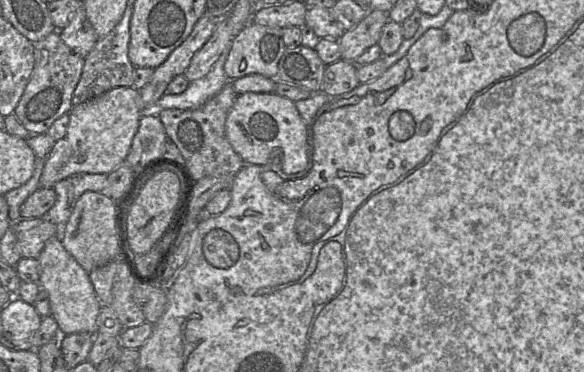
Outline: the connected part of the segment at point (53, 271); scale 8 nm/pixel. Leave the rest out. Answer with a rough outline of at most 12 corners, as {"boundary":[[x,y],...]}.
{"boundary":[[60,233],[38,257],[60,335],[95,334],[101,303]]}

